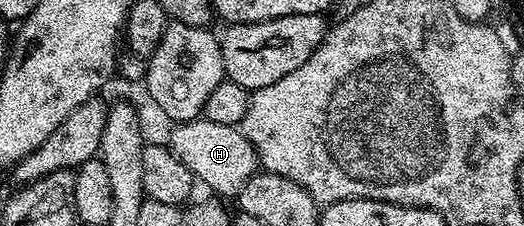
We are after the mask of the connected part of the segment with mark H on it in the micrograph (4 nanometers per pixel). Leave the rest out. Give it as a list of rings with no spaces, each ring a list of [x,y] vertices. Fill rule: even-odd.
[[[206,118],[187,120],[184,124],[175,124],[171,130],[169,141],[171,153],[181,162],[185,162],[187,169],[195,176],[200,185],[208,184],[220,197],[234,197],[243,189],[243,184],[249,177],[254,176],[259,168],[259,159],[255,148],[243,136],[242,127],[221,122],[209,122]]]

